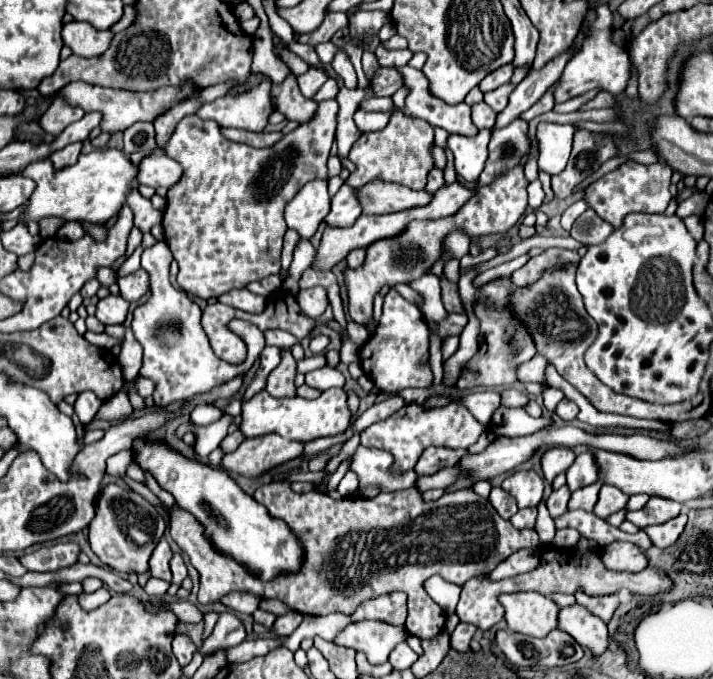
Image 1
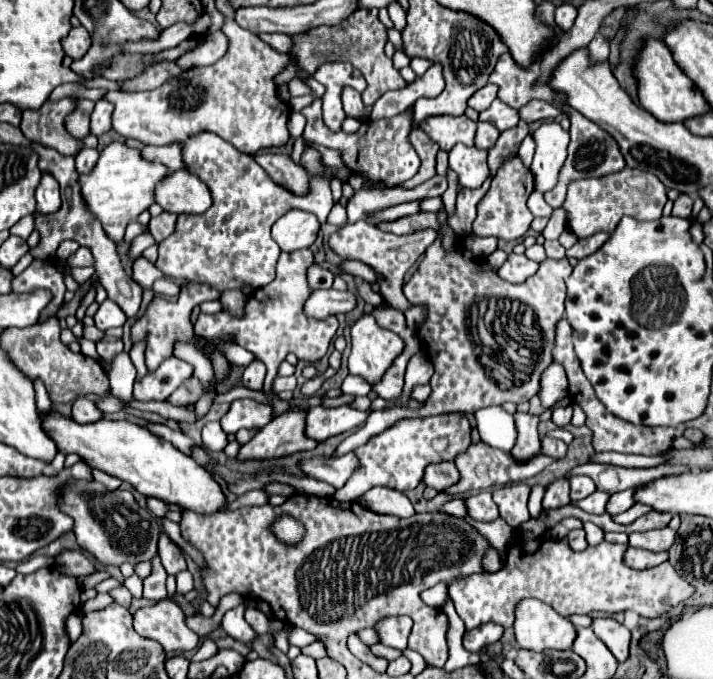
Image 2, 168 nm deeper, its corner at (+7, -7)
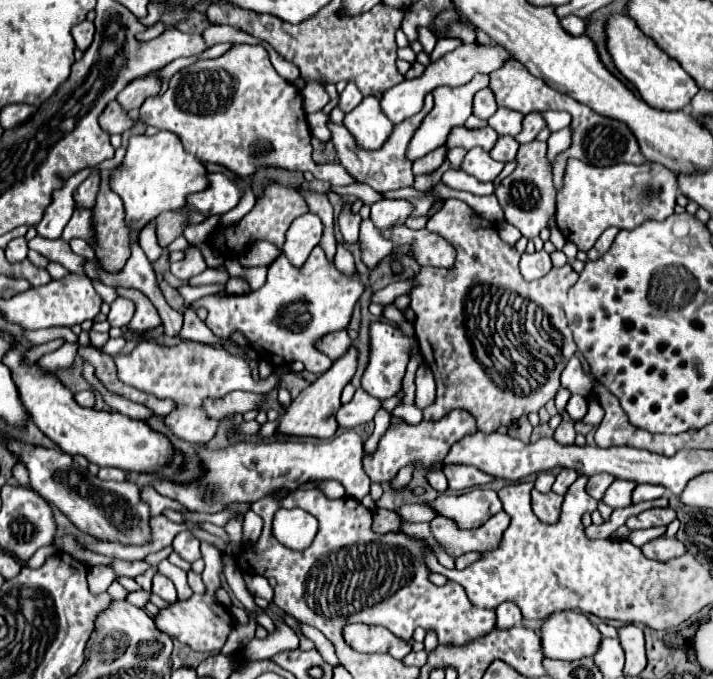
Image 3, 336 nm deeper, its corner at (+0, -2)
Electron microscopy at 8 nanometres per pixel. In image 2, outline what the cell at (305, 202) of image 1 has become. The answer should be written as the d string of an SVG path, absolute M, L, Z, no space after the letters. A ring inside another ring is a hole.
M292 209L274 223L272 237L282 251L292 253L296 249L310 247L316 241L318 229L320 229L320 223L314 215Z

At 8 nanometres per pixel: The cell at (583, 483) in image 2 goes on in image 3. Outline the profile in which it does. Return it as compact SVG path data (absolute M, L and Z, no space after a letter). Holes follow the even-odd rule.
M595 474L587 480L587 494L593 496L595 500L601 500L603 492L607 490L607 486L613 482L615 478L609 476L609 474Z

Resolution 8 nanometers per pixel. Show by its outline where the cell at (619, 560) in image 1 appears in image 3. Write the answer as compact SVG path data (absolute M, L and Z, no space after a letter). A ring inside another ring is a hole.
M661 538L661 540L651 540L645 546L641 546L643 554L651 560L659 560L659 562L667 562L671 558L683 556L687 552L687 548L679 542L679 540L671 540L671 538Z

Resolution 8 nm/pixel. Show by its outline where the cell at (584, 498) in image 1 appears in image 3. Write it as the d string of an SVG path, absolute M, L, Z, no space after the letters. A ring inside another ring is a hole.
M615 480L603 494L601 502L605 502L611 508L625 508L631 504L629 494L633 492L633 488L635 484L629 484L629 480Z

